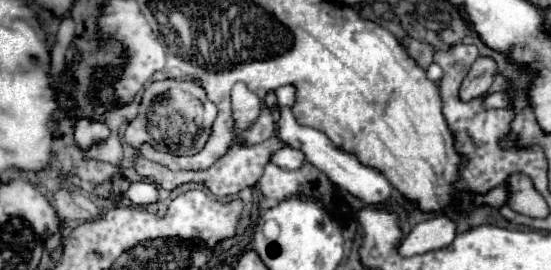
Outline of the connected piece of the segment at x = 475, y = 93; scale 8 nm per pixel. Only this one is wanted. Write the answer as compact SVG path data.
M478 57L476 63L472 65L468 77L464 79L464 83L460 87L460 99L472 101L480 95L486 95L496 73L498 73L498 67L496 67L496 61L492 57Z

